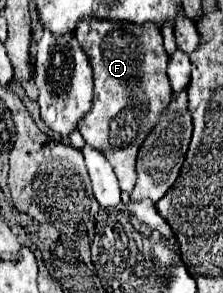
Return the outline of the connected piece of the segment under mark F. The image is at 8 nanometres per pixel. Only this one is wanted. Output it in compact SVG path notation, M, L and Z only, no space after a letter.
M81 19L73 33L89 55L95 73L93 107L77 129L87 145L107 157L115 169L121 191L129 193L135 187L137 151L173 95L165 71L169 55L163 49L161 31L155 23L133 25L109 19Z

